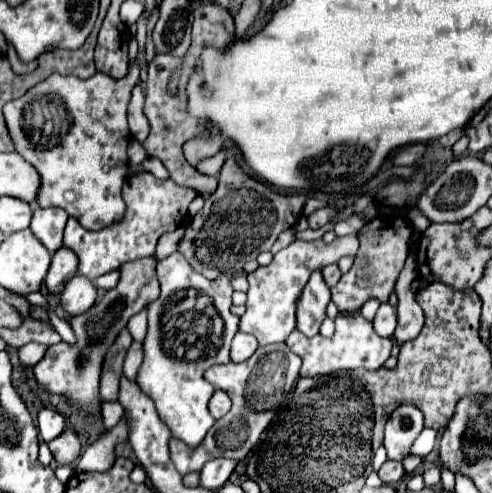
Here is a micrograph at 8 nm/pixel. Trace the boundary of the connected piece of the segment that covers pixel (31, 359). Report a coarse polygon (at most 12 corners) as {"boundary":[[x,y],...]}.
{"boundary":[[30,342],[18,350],[20,362],[38,364],[46,346]]}

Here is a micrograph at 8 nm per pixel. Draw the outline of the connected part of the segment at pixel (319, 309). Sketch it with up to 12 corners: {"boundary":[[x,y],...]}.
{"boundary":[[320,270],[298,300],[298,330],[318,334],[326,318],[330,288]]}

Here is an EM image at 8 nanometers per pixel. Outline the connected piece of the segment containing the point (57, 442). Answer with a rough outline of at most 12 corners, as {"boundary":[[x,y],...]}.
{"boundary":[[66,426],[50,446],[58,464],[72,464],[82,450],[76,432]]}

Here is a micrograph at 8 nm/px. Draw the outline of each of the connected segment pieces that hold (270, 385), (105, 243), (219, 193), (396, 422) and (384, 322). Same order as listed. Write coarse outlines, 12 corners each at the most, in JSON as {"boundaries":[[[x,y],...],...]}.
{"boundaries":[[[284,344],[204,378],[232,398],[200,446],[170,440],[178,472],[250,454],[294,388],[302,360]],[[150,172],[122,188],[124,220],[100,232],[68,218],[64,246],[90,280],[152,256],[198,194]],[[228,158],[178,242],[196,272],[236,276],[296,224]],[[394,410],[386,422],[388,458],[402,462],[424,428],[420,410]],[[380,304],[374,332],[390,338],[396,328],[396,308]]]}

